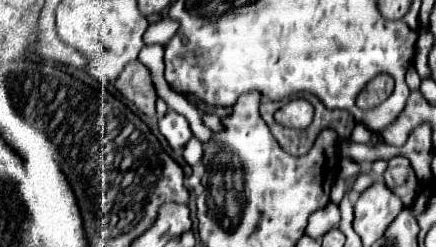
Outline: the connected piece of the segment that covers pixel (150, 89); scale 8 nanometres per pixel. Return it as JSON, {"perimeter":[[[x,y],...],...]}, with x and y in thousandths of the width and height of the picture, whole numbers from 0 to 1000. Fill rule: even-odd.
{"perimeter":[[[321,247],[294,255],[294,271],[284,271],[261,344],[330,466],[358,466],[358,360],[344,320],[344,287]]]}

